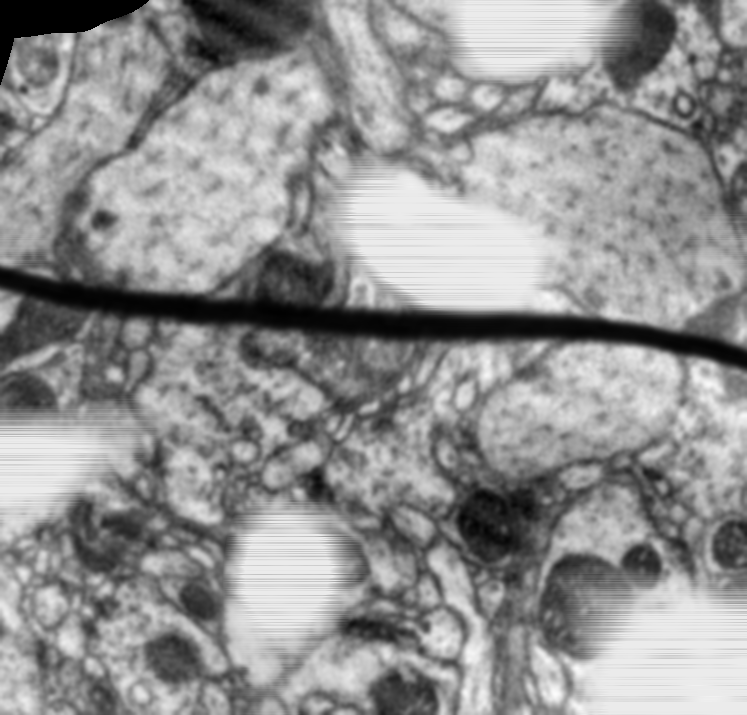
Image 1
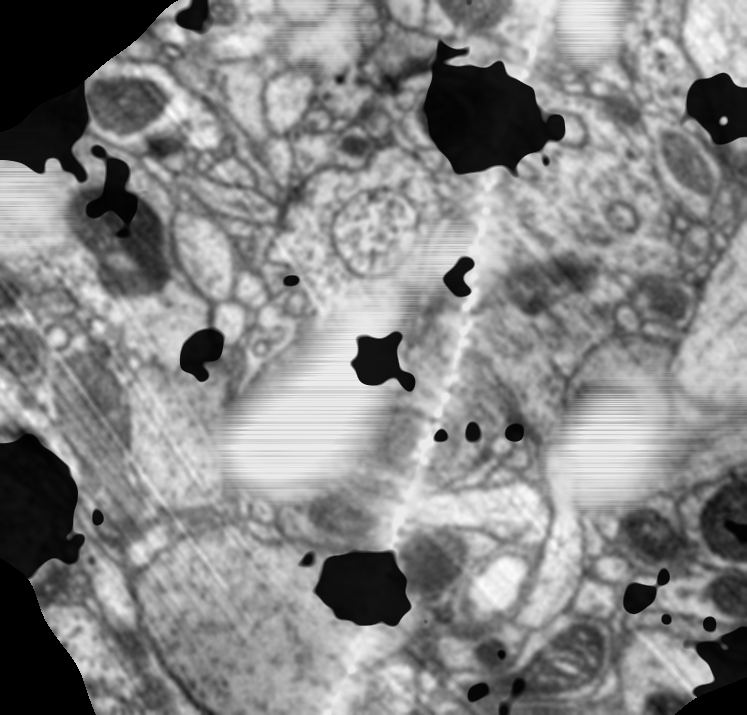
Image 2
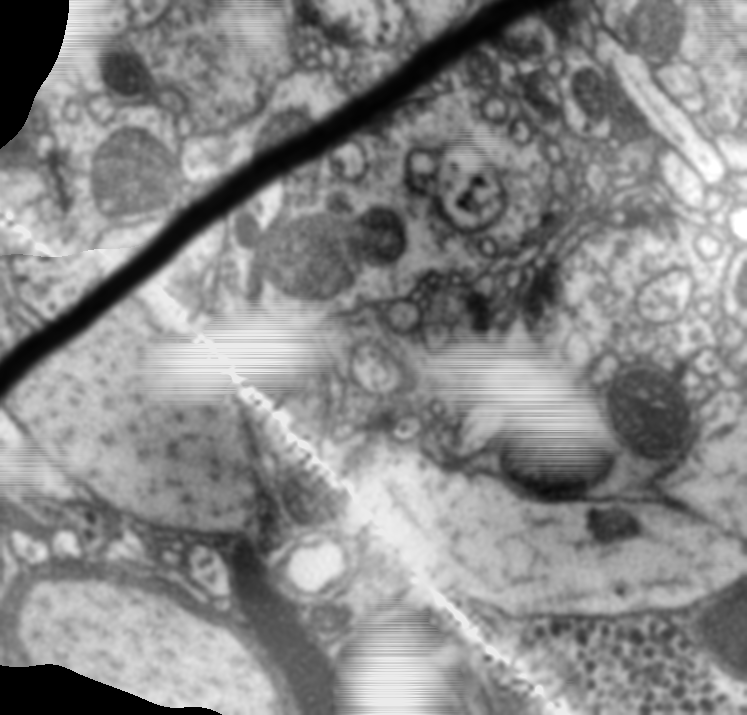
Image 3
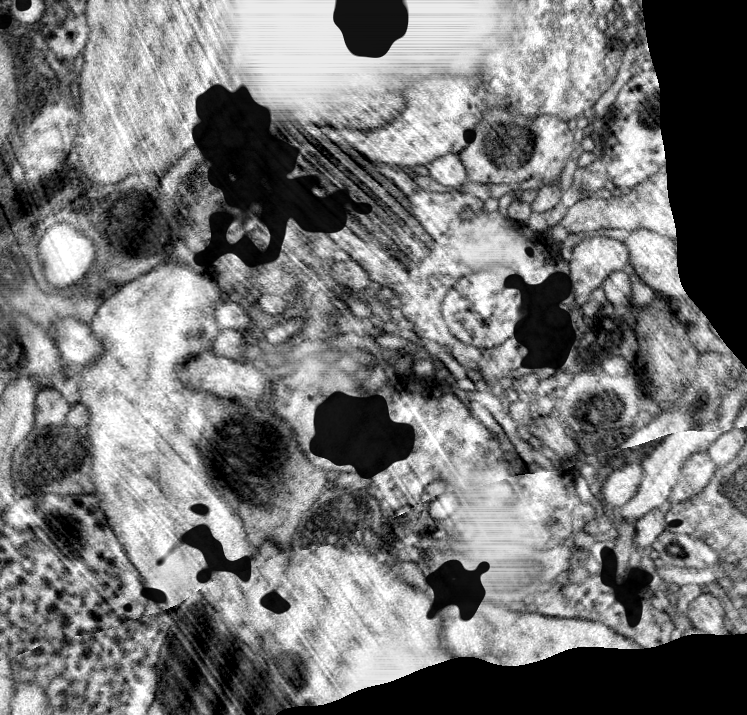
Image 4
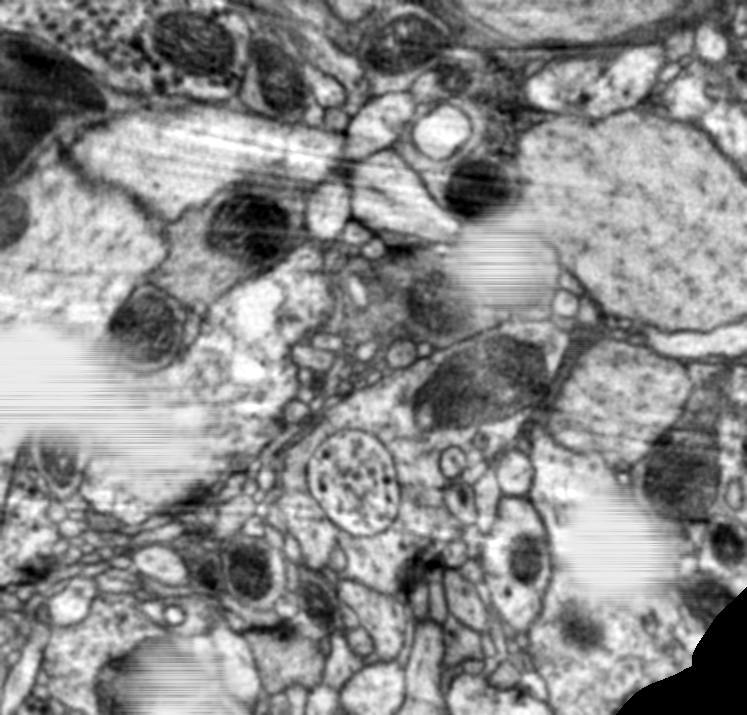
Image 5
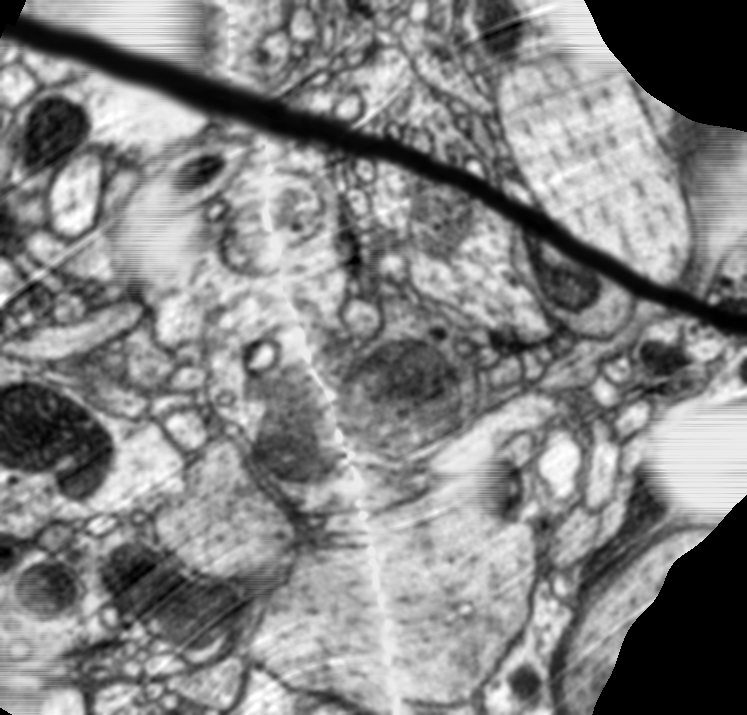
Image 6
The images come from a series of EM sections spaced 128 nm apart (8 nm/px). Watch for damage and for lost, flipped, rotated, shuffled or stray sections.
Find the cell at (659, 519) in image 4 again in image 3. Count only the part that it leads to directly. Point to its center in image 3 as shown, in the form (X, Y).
(737, 153)

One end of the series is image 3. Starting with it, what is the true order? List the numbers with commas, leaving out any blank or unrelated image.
3, 4, 5, 2, 6, 1

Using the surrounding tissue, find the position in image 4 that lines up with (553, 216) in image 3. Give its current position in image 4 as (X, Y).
(489, 389)

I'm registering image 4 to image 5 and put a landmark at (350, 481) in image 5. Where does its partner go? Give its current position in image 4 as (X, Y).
(488, 306)

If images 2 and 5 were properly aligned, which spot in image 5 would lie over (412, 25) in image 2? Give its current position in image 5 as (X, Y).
(250, 668)

